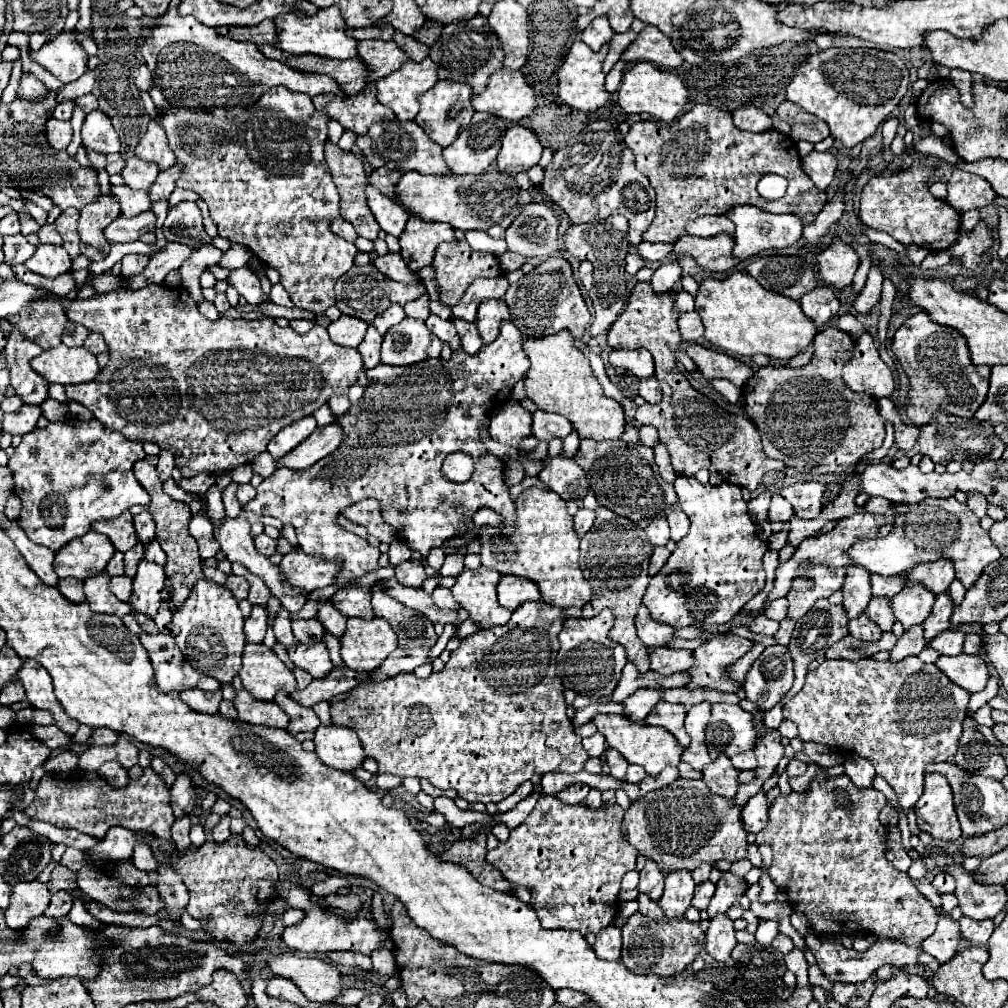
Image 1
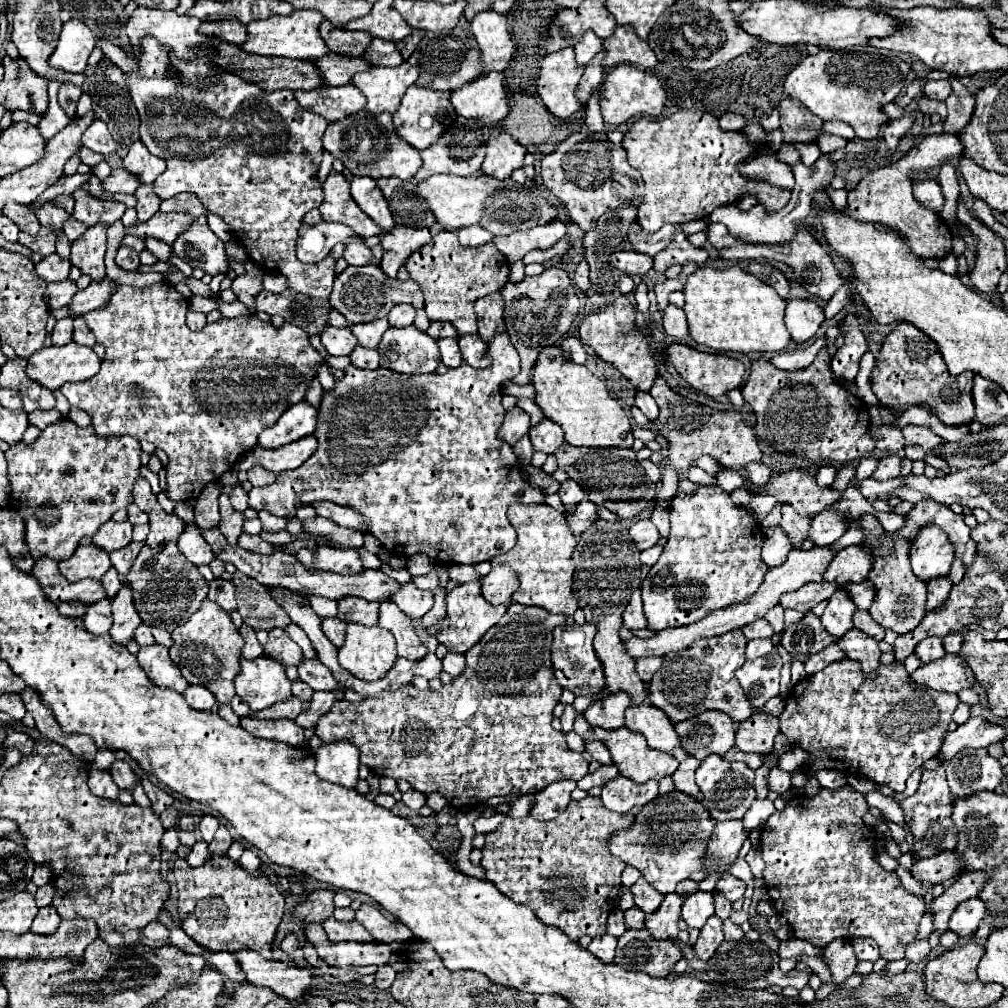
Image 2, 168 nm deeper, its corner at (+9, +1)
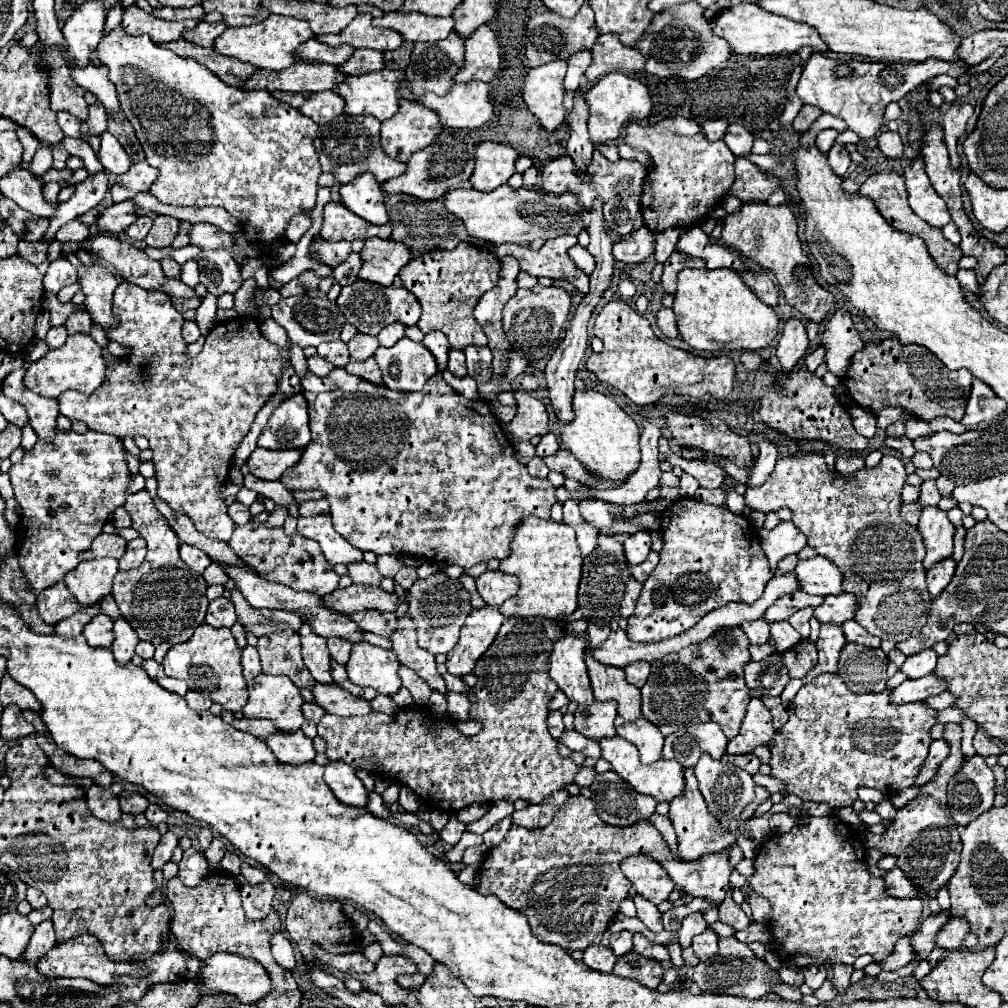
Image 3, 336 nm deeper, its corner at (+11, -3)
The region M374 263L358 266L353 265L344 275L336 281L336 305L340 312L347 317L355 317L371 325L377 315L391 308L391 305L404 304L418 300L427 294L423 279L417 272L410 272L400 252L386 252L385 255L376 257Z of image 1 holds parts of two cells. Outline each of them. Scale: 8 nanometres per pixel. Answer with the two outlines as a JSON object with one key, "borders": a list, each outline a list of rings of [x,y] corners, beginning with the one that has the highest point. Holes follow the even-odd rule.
{"borders":[[[[386,252],[385,255],[376,257],[373,262],[375,268],[390,279],[398,280],[399,282],[404,281],[406,283],[423,282],[423,279],[418,276],[417,272],[410,272],[410,270],[407,269],[400,252]]],[[[372,262],[363,267],[354,264],[351,269],[348,269],[336,281],[335,292],[337,298],[336,305],[342,314],[347,317],[355,317],[358,320],[369,323],[369,325],[373,323],[377,315],[391,308],[391,305],[404,306],[404,304],[418,300],[418,298],[427,294],[423,282],[406,283],[390,279],[383,275],[381,271],[378,271]]]]}

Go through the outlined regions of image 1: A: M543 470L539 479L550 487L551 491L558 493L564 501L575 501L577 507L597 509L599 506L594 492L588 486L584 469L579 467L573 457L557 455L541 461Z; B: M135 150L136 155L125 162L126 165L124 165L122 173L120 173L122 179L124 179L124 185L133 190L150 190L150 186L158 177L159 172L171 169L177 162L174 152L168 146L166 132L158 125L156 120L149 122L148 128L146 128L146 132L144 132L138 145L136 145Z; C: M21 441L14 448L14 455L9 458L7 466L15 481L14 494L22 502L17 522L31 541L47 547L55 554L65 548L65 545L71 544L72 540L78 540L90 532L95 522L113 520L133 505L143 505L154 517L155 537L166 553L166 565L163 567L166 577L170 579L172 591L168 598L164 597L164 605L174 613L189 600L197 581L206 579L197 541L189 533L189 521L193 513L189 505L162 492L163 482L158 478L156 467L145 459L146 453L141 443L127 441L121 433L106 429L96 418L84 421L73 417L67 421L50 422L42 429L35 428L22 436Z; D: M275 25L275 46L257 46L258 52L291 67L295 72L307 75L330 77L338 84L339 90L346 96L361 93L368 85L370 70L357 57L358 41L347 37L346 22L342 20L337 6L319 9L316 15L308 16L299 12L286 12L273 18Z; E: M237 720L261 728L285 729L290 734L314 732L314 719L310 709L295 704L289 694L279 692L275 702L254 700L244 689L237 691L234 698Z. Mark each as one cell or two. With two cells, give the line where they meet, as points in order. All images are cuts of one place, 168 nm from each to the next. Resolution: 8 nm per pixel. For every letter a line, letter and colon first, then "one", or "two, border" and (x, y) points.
A: one
B: two, border (135, 156), (153, 163), (159, 171)
C: two, border (144, 459), (140, 459), (132, 471), (149, 496), (150, 502), (147, 507)
D: two, border (274, 47), (291, 52), (294, 55), (319, 55), (334, 59), (353, 58), (356, 56)
E: two, border (275, 701), (289, 717), (287, 729)

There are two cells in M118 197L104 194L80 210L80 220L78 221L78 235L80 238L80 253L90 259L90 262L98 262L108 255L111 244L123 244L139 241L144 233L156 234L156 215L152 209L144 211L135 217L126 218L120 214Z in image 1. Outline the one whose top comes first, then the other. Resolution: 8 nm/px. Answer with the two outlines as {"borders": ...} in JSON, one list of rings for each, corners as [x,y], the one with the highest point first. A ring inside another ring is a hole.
{"borders":[[[[101,194],[96,202],[80,210],[78,221],[80,253],[88,257],[90,262],[105,259],[111,249],[105,230],[120,216],[118,201],[118,197]]],[[[152,209],[144,211],[135,217],[120,216],[110,223],[105,230],[106,239],[110,244],[123,244],[139,241],[144,233],[156,234],[156,215]]]]}

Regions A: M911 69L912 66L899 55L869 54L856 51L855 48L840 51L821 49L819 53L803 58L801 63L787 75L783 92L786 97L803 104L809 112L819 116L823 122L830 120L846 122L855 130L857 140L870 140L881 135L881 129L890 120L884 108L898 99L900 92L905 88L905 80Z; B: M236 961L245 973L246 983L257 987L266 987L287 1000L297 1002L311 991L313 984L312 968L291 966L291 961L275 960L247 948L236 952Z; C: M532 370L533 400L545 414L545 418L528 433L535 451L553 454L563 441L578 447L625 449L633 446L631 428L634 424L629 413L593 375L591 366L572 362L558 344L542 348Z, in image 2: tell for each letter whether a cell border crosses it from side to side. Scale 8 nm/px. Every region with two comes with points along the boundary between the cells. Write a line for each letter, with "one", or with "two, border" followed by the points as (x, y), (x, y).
A: one
B: one
C: two, border (545, 417), (552, 419), (561, 427), (564, 440)

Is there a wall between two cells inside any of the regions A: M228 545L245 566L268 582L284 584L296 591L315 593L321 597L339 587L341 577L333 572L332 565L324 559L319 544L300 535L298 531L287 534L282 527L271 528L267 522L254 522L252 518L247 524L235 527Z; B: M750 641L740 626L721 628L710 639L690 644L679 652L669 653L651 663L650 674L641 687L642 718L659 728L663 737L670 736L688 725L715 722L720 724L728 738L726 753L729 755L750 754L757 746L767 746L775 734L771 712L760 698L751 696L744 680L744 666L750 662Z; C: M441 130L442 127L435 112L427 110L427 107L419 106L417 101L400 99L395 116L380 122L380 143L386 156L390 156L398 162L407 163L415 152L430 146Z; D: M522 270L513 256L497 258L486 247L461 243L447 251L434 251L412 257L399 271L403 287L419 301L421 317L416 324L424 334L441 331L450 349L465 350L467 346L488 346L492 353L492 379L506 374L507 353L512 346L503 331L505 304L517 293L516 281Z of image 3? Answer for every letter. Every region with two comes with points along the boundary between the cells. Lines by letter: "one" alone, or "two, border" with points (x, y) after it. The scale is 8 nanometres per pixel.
A: one
B: two, border (752, 697), (746, 705), (739, 731), (728, 740)
C: one
D: two, border (500, 259), (497, 283), (476, 302), (473, 308), (474, 319), (483, 330), (488, 345)

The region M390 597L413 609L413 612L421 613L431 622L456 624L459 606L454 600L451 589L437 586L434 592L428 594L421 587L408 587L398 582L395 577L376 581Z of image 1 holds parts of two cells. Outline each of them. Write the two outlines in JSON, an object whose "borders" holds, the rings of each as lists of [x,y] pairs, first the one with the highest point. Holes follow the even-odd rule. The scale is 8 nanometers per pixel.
{"borders":[[[[395,577],[378,580],[375,584],[379,584],[381,589],[394,600],[406,605],[406,608],[413,609],[413,612],[421,613],[433,623],[440,622],[446,625],[446,623],[456,624],[457,622],[457,612],[435,607],[434,602],[431,602],[431,595],[421,587],[408,587],[398,582]]],[[[437,586],[431,593],[431,602],[434,602],[434,606],[438,609],[459,611],[458,603],[454,600],[451,589],[446,587]]]]}

